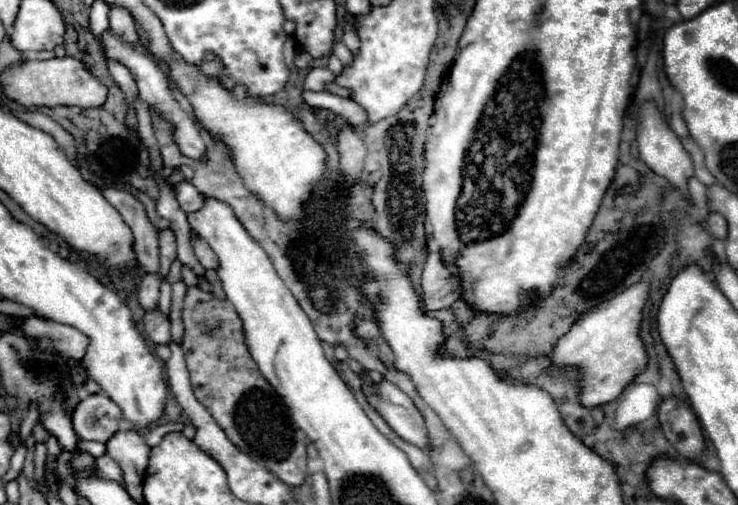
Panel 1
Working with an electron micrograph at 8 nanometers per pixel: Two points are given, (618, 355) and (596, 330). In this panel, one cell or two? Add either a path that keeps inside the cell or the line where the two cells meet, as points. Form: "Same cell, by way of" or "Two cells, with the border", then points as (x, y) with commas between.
Same cell, by way of (608, 345)

